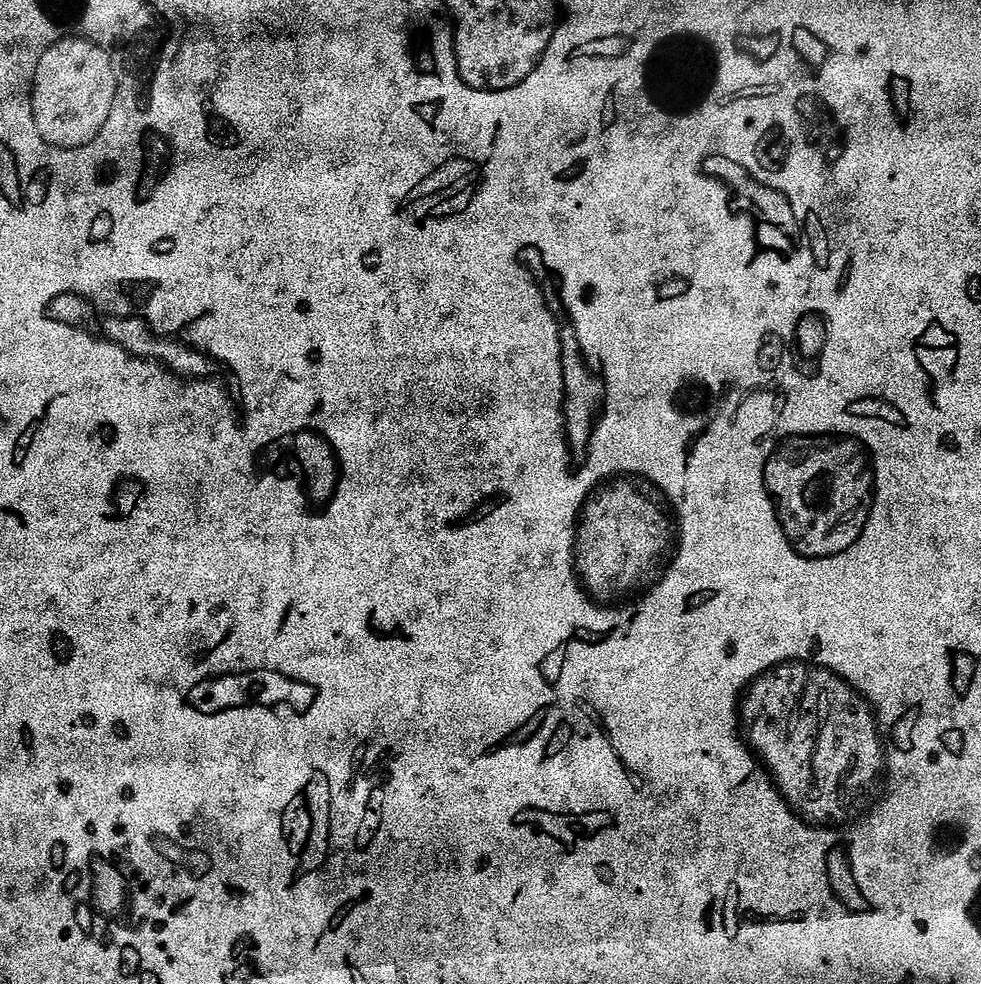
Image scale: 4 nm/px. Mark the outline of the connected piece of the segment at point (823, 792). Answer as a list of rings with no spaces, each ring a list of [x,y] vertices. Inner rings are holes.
[[[772,660],[772,664],[764,664],[760,672],[752,672],[740,688],[736,688],[736,700],[732,700],[732,716],[736,716],[736,740],[744,744],[744,752],[755,752],[762,761],[763,767],[772,771],[776,784],[780,787],[782,795],[788,799],[787,807],[795,810],[801,817],[812,822],[832,822],[835,816],[840,816],[876,779],[883,777],[886,772],[886,744],[882,739],[880,726],[876,722],[876,714],[871,704],[852,687],[848,681],[843,680],[839,674],[830,671],[823,664],[806,660]]]

